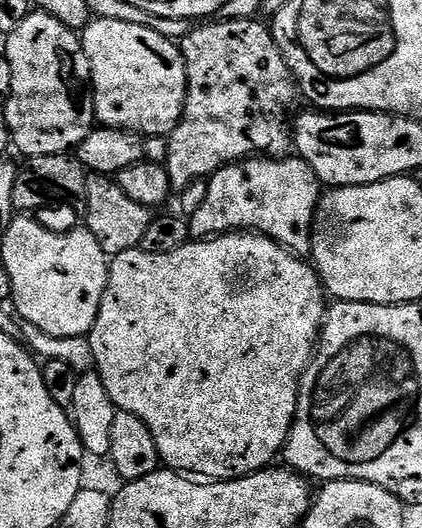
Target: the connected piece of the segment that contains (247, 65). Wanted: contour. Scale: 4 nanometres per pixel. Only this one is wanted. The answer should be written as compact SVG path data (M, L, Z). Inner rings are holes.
M218 20L195 26L200 28L192 27L181 40L187 67L187 101L183 103L183 119L173 133L173 154L168 155L165 165L175 190L189 186L194 180L207 180L223 165L235 164L256 154L267 158L286 157L293 144L289 116L287 120L293 77L275 35L259 20Z

